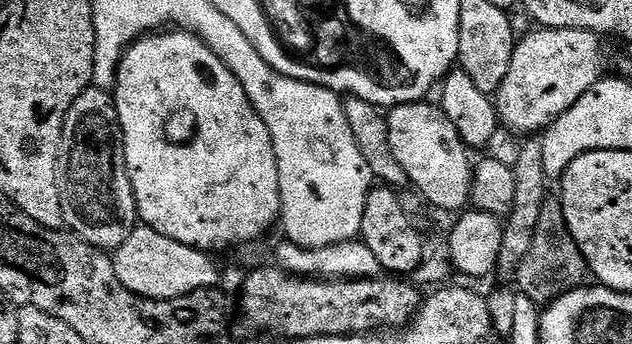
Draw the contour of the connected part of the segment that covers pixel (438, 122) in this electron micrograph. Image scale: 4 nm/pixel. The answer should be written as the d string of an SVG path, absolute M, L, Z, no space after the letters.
M427 103L399 104L386 113L389 144L397 162L409 174L410 187L420 192L432 209L458 213L468 207L473 196L472 153L442 107Z

